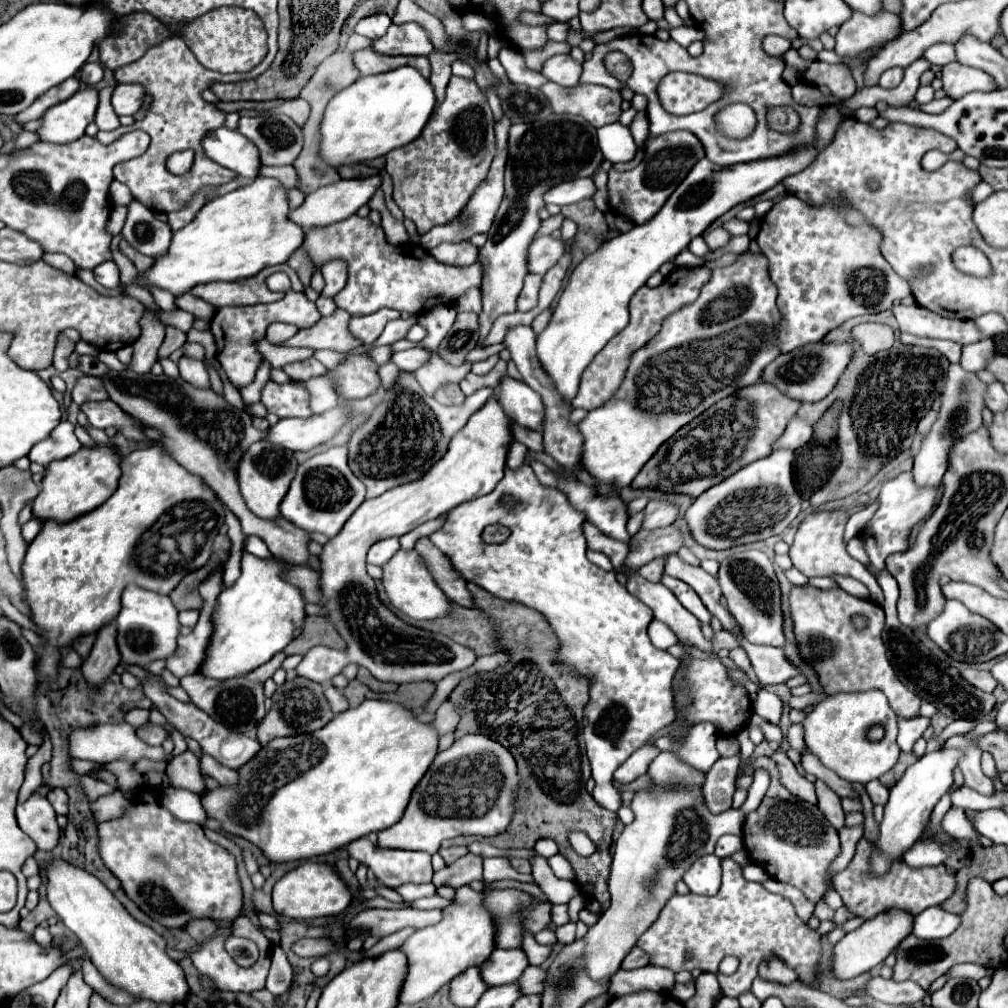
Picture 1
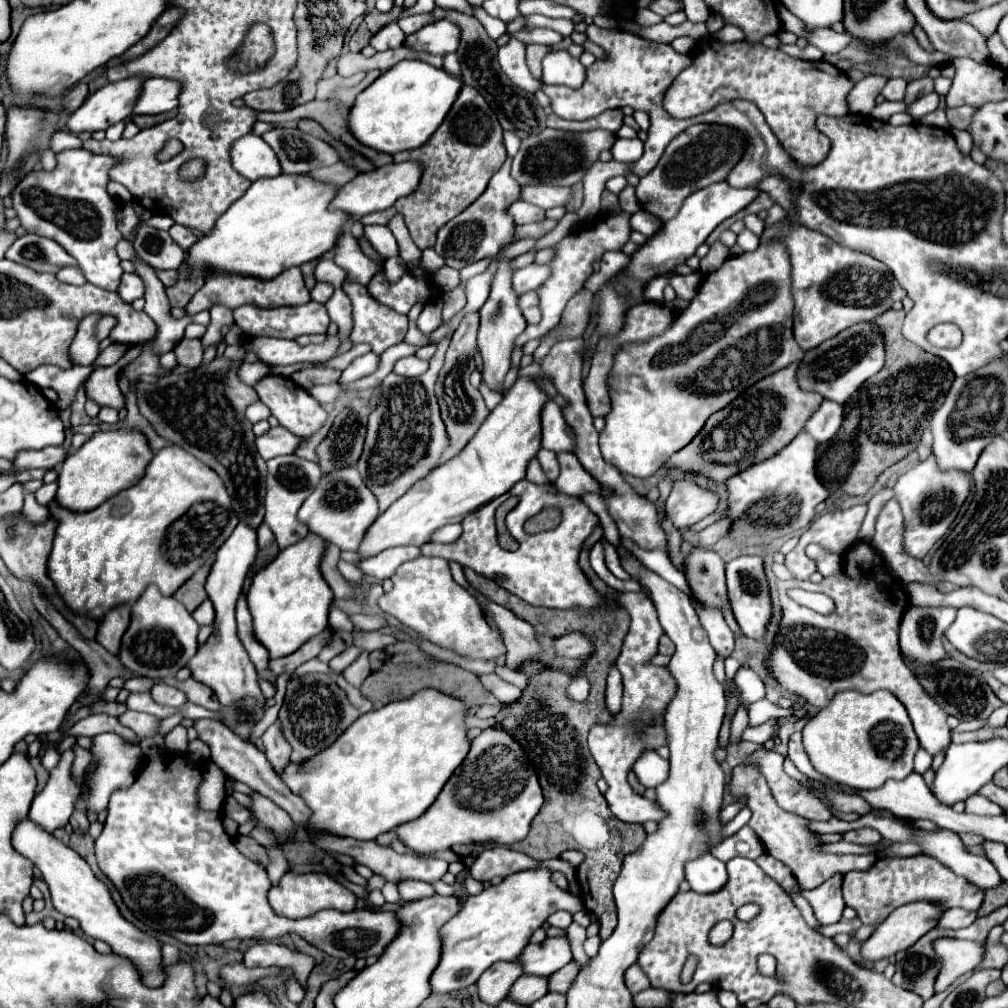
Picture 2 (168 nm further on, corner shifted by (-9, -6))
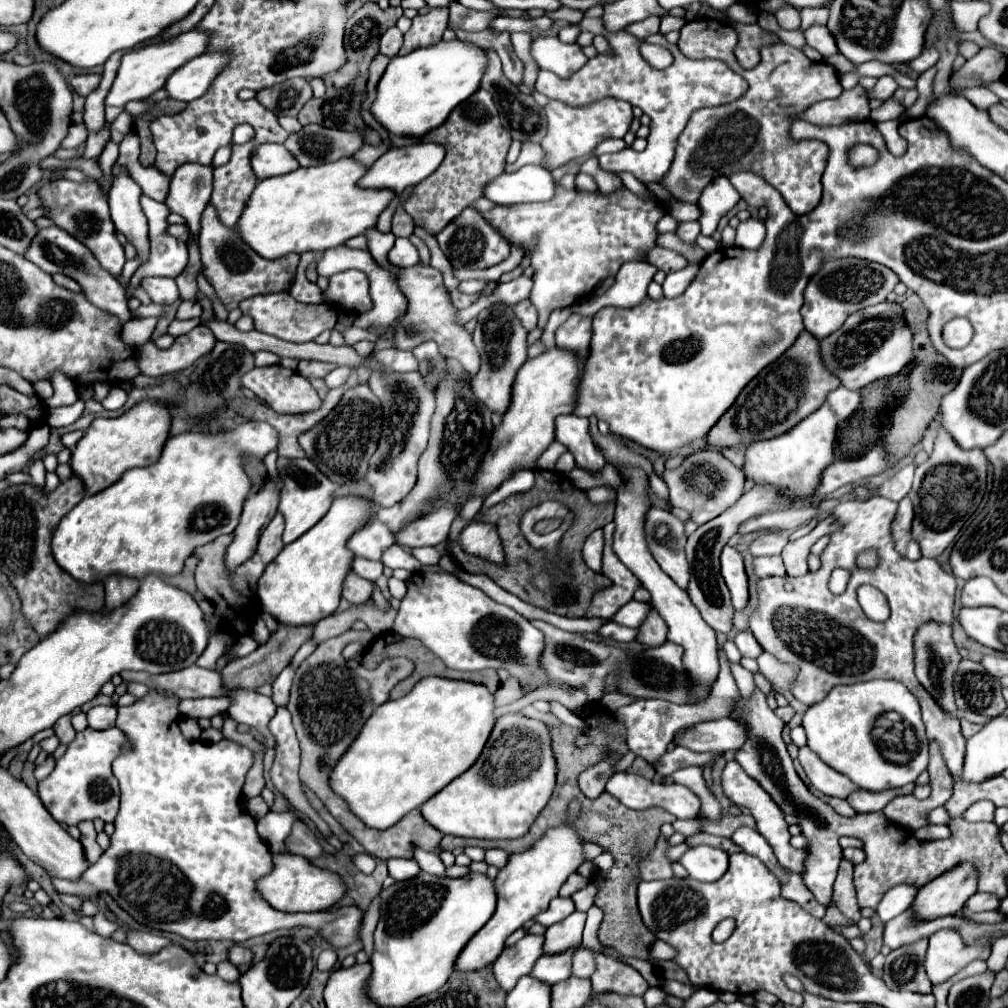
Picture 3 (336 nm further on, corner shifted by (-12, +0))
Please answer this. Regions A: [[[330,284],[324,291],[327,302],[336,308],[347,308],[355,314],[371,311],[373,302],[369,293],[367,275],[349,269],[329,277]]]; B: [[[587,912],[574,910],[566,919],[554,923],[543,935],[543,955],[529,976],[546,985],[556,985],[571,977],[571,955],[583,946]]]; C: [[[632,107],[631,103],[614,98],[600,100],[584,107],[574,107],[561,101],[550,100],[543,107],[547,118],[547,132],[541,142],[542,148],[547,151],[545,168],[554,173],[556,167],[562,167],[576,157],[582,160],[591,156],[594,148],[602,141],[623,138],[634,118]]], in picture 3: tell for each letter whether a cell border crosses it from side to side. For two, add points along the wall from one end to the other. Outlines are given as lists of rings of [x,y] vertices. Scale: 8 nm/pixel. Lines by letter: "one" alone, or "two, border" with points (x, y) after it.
A: one
B: two, border (572, 950), (557, 953), (543, 955)
C: one

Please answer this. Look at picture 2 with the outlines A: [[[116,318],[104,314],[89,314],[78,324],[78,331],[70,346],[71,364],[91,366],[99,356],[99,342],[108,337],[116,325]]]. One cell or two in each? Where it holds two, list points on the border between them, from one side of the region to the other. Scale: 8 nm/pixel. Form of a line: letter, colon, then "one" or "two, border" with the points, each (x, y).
A: two, border (103, 314), (94, 327), (94, 335), (99, 341)

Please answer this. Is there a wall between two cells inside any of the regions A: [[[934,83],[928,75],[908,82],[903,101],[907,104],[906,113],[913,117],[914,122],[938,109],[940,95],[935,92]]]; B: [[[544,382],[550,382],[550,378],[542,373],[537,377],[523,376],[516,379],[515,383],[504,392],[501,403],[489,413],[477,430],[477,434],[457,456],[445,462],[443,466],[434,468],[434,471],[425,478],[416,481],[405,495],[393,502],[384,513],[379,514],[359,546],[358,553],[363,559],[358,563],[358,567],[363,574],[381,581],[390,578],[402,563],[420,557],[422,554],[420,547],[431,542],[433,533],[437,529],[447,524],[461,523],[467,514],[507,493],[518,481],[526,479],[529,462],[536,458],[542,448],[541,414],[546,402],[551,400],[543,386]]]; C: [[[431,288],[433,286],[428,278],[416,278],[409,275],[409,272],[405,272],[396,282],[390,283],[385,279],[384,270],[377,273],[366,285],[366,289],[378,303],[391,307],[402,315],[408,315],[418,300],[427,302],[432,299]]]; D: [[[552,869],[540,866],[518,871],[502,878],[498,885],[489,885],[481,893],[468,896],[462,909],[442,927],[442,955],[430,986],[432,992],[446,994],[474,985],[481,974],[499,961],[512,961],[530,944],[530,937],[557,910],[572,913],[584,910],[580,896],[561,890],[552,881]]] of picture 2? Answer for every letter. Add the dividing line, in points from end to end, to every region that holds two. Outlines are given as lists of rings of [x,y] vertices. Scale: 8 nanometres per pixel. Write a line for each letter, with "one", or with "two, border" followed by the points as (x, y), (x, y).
A: two, border (934, 91), (919, 96), (907, 105)
B: two, border (419, 547), (416, 545), (392, 546), (363, 559)
C: one
D: one

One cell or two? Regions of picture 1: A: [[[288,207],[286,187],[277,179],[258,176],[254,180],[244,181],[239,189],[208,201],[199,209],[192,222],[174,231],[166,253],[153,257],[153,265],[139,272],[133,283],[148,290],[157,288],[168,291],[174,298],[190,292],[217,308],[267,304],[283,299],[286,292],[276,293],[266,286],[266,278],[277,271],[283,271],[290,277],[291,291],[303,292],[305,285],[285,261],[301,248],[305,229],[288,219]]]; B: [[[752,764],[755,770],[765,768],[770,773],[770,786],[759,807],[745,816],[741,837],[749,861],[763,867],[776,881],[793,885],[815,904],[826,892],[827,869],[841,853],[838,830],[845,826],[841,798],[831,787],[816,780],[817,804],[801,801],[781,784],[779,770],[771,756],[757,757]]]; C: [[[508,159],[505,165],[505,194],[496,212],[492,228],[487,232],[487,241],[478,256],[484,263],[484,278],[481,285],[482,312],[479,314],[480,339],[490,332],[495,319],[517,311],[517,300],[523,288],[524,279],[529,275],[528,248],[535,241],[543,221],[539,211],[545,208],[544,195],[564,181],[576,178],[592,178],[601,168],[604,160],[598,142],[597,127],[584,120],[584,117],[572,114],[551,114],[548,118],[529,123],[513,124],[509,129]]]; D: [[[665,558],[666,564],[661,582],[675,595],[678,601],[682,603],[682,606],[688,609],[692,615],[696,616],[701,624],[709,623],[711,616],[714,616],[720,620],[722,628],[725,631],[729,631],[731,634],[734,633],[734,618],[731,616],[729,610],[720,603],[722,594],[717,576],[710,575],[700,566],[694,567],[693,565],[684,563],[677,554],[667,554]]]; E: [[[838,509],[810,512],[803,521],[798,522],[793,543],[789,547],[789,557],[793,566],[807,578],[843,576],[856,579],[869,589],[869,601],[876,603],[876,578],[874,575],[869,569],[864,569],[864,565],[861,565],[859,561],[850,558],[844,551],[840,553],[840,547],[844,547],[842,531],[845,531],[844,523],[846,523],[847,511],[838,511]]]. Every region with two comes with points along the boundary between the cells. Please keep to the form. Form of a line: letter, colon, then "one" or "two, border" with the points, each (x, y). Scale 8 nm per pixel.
A: two, border (284, 262), (262, 268), (257, 273), (246, 278), (196, 284), (188, 291)
B: two, border (817, 804), (823, 816), (837, 830)
C: one
D: two, border (663, 574), (673, 576), (686, 583), (695, 592), (711, 615)
E: one

